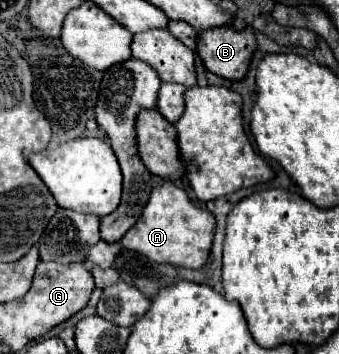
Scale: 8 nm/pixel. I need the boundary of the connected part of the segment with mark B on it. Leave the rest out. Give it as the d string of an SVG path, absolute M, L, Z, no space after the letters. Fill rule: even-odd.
M231 25L199 31L197 53L203 65L225 79L237 81L247 73L253 51L257 49L253 29L233 29Z

